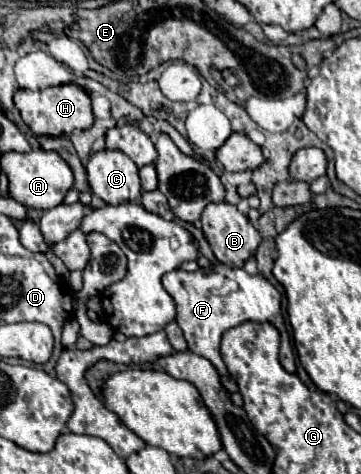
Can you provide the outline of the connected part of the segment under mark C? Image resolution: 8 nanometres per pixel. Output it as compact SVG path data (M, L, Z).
M108 148L92 152L86 172L92 194L100 196L106 204L138 202L142 196L138 166L124 152Z

